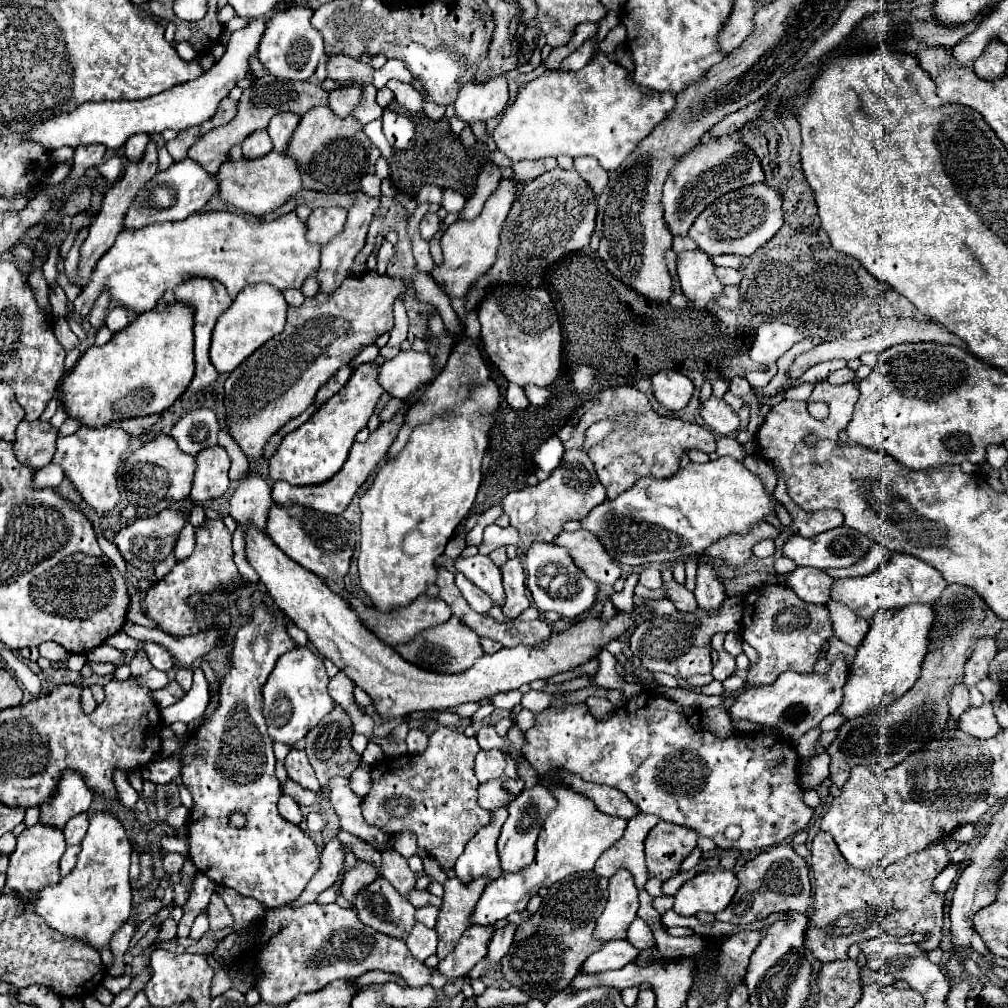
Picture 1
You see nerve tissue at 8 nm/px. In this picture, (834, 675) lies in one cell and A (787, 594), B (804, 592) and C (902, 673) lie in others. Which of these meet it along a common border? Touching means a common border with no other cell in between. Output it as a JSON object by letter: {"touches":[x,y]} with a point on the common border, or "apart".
{"A":{"touches":[778,676]},"B":"apart","C":{"touches":[842,689]}}

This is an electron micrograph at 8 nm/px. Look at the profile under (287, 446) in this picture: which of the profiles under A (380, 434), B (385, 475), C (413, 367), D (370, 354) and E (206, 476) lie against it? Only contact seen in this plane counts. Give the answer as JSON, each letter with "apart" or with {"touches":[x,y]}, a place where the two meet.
{"A":{"touches":[318,482]},"B":"apart","C":{"touches":[377,380]},"D":{"touches":[363,364]},"E":"apart"}

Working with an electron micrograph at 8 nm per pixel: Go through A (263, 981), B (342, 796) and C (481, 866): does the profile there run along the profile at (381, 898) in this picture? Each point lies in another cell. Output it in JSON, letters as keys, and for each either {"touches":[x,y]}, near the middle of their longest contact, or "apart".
{"A":{"touches":[375,929]},"B":"apart","C":"apart"}

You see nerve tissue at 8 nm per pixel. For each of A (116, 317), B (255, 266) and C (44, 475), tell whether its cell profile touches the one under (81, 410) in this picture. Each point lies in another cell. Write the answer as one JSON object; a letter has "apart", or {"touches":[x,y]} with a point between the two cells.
{"A":{"touches":[123,328]},"B":{"touches":[150,308]},"C":"apart"}

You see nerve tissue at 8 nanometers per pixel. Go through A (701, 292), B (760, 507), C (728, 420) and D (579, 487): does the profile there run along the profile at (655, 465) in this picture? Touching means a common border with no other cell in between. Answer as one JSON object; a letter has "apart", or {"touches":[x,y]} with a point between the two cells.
{"A":"apart","B":{"touches":[642,478]},"C":{"touches":[711,430]},"D":{"touches":[593,468]}}

